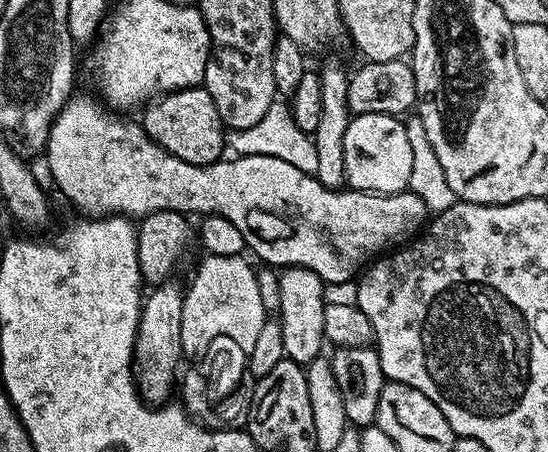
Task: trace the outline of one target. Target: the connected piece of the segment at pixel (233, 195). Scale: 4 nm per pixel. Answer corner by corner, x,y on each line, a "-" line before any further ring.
78,94
69,97
67,104
61,108
56,119
52,121
48,145
46,147
46,164
52,173
52,186
55,189
60,189
64,193
65,200
70,205
77,206
81,210
79,212
81,215
127,216
129,219
139,220
145,218
148,214
162,212
163,210
173,210
185,216
193,216
192,214
196,214
195,216
216,214
219,218
230,220
230,224
234,224
234,228
238,228
238,232
242,232
245,247
249,251
253,250
261,258
261,263
267,264
272,268
301,266
307,270
312,270
326,284
348,281
351,283
377,256
383,255
385,252
395,251
397,248
411,242
413,238
417,237
425,229
426,223
429,221
430,211
426,204
410,189
403,190
397,194
370,194
366,190
353,190
351,188
331,190
323,186
314,174
302,172
302,168
294,168
292,164
286,164
286,160
278,160
278,156
246,156
245,154
241,154
239,156
229,157
227,160
215,162
209,166
186,164
186,160
178,160
178,156
166,152
166,148
158,145
146,133
143,125
139,121
123,122
120,119
123,117
105,106
103,101
97,100
95,97
92,99
88,94

